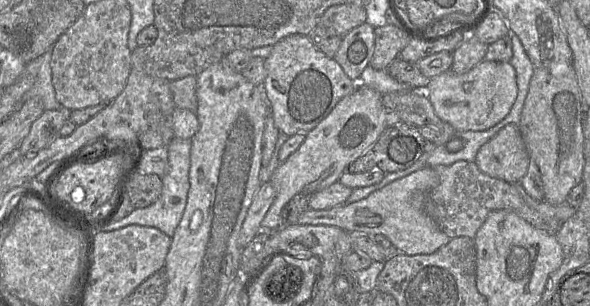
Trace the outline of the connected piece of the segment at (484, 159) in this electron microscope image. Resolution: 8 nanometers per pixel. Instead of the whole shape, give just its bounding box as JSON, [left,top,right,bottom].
[474,124,529,184]

